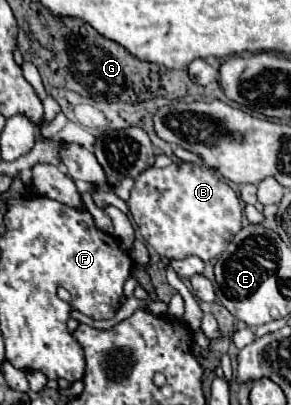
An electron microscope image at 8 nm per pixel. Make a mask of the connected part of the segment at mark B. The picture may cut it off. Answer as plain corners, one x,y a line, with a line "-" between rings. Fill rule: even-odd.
174,161
168,167
150,167
132,187
130,215
140,235
158,255
168,259
186,259
190,255
202,261
216,259
228,247
230,237
242,229
244,207
236,191
208,167

